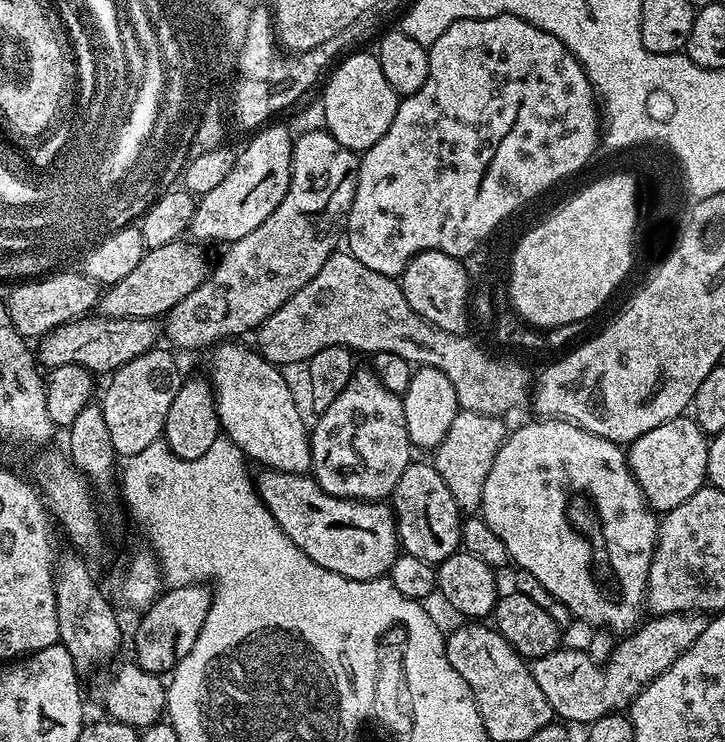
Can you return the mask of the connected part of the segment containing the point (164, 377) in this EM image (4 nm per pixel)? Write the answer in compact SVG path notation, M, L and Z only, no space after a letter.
M157 346L146 354L138 354L134 362L126 362L116 372L111 373L108 389L104 392L102 407L106 426L110 430L110 442L117 457L127 458L146 450L150 442L161 439L164 435L166 414L174 402L182 383L180 368L176 360L167 352L169 349Z

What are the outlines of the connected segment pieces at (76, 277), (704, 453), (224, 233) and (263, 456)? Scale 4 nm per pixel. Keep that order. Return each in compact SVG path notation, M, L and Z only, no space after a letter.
M56 270L43 278L17 283L12 297L7 297L8 313L21 337L39 338L50 330L67 324L69 320L79 320L80 317L89 315L97 307L102 295L98 285L84 275L83 271L64 271Z
M691 415L675 416L662 426L654 426L646 434L627 445L628 465L636 476L642 494L648 499L648 507L657 514L682 506L690 494L705 487L706 458L708 457L709 437L696 425Z
M274 123L264 126L264 129L261 127L252 136L253 140L244 149L239 149L230 174L226 174L226 178L222 178L222 183L219 186L214 186L214 190L210 190L210 194L197 199L190 229L193 241L224 240L223 242L231 242L242 238L246 234L250 234L250 230L258 230L258 226L262 226L262 222L266 222L266 218L270 218L270 214L274 214L278 202L282 202L282 198L286 198L286 190L290 186L292 177L292 141L294 136L293 133L288 133L282 125Z
M220 342L211 349L212 361L208 364L207 375L210 377L210 383L212 385L212 394L216 398L216 417L220 420L220 426L223 435L227 439L233 440L237 446L243 450L245 457L249 461L264 464L265 469L271 470L273 472L298 472L301 474L307 473L312 467L312 441L310 439L310 428L306 423L304 425L304 416L302 413L296 409L296 396L292 393L292 388L288 385L288 380L283 376L281 369L275 364L271 364L267 358L261 356L259 351L255 347L243 348L240 342Z

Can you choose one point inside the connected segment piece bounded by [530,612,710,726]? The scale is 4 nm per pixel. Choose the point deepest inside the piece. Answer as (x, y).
(579, 690)

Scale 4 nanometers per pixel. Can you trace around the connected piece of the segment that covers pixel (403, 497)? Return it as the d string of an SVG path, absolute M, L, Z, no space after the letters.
M413 462L402 470L402 478L398 478L398 486L390 497L390 507L396 516L396 532L400 535L401 549L407 555L422 558L422 562L435 566L461 551L462 511L432 462Z

